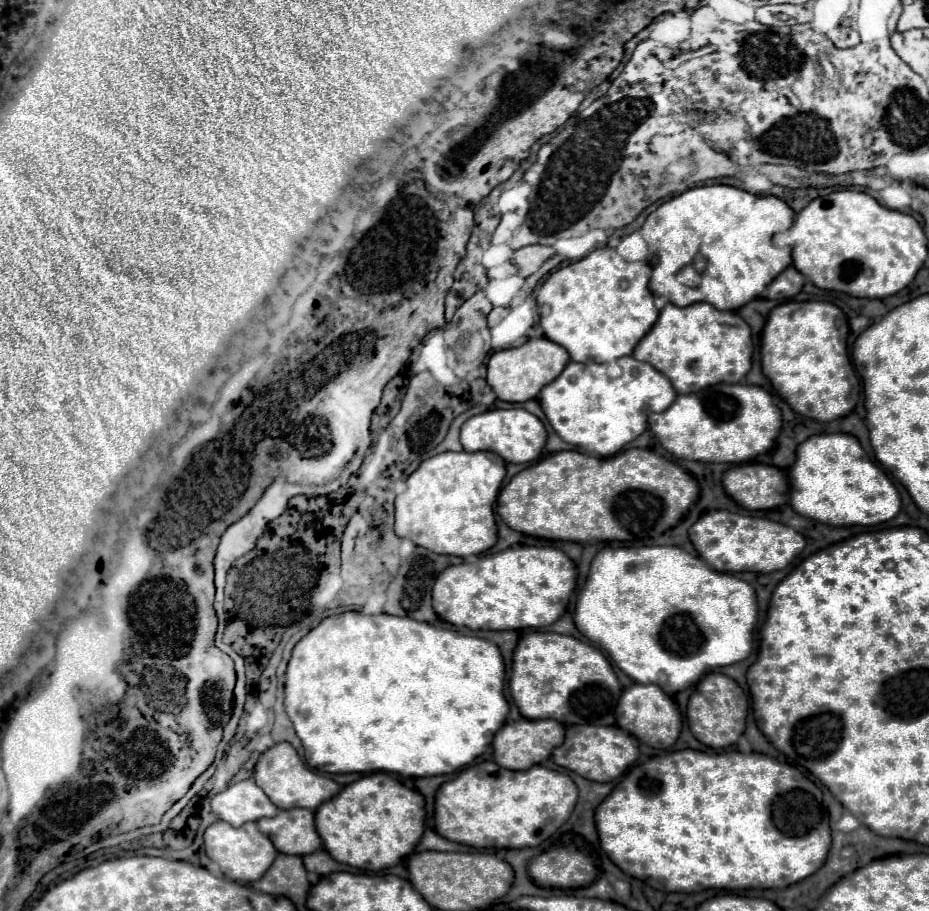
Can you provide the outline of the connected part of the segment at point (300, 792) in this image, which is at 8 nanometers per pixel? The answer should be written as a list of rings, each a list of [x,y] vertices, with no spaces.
[[[288,742],[276,744],[260,756],[260,762],[256,764],[256,770],[254,770],[254,782],[266,792],[272,804],[276,804],[282,810],[288,810],[288,808],[316,810],[320,804],[328,802],[332,796],[340,792],[340,786],[334,780],[308,770],[306,764],[300,760],[298,752]]]

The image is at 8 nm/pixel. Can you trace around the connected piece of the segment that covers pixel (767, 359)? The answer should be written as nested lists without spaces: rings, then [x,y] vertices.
[[[784,302],[770,312],[762,332],[762,372],[794,412],[830,422],[854,410],[860,382],[848,358],[846,336],[846,314],[830,302]]]

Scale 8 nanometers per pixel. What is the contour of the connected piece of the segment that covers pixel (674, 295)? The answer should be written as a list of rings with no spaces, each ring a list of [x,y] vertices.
[[[726,184],[698,186],[682,192],[660,204],[648,214],[640,228],[648,242],[648,264],[652,266],[650,290],[654,296],[666,296],[676,306],[690,306],[694,302],[708,302],[718,310],[738,310],[750,300],[758,298],[766,286],[792,264],[792,250],[778,248],[772,242],[776,232],[788,230],[794,224],[794,210],[776,196],[756,196]]]

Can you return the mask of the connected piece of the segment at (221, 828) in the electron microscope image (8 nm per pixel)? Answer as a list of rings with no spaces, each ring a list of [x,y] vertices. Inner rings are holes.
[[[218,820],[204,832],[204,844],[206,844],[206,854],[210,856],[210,860],[214,860],[220,866],[222,874],[240,884],[260,880],[278,856],[274,844],[258,830],[256,822],[248,822],[240,828],[234,828],[228,822]]]

